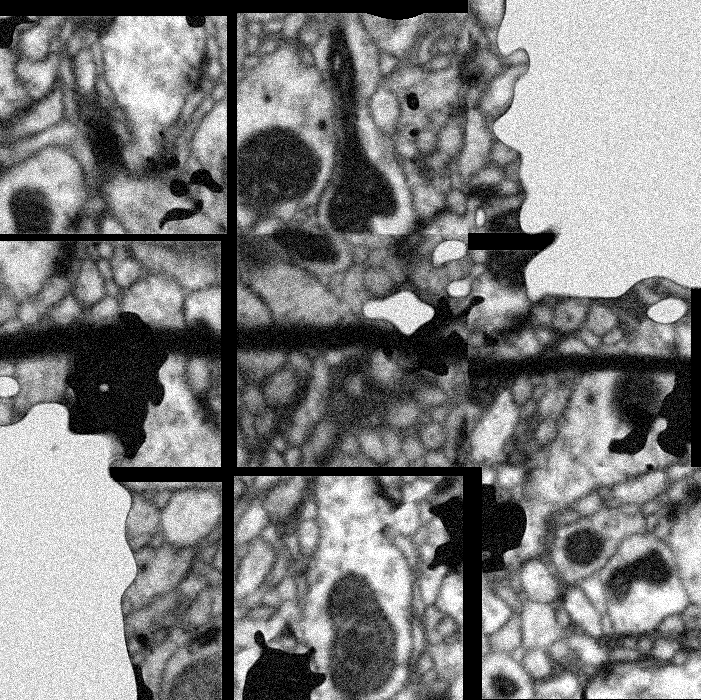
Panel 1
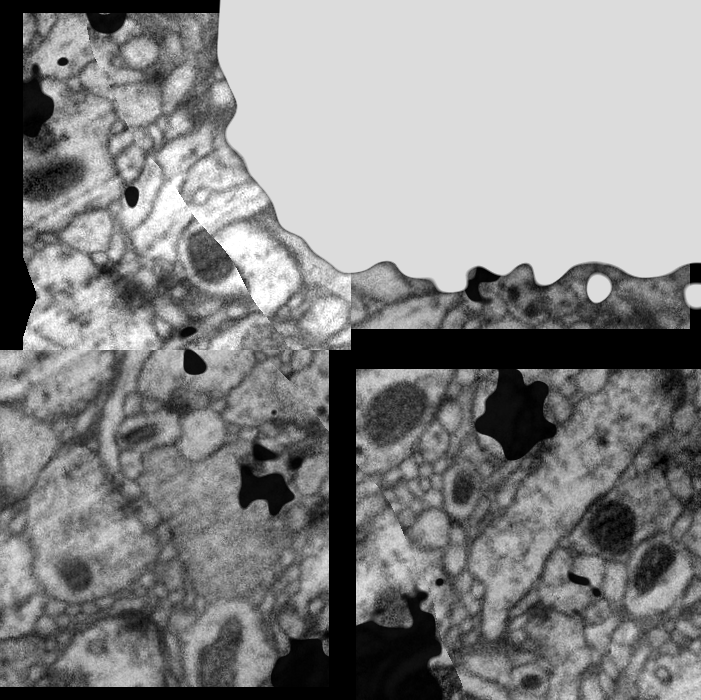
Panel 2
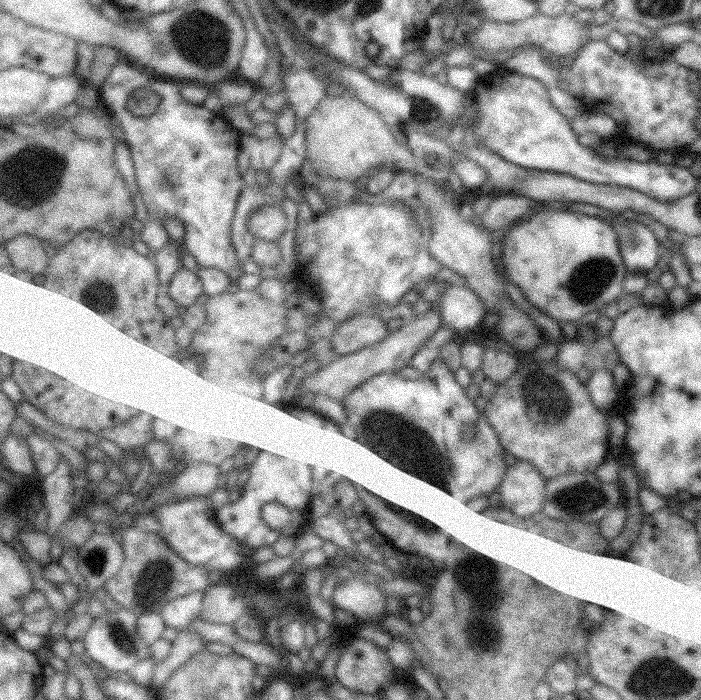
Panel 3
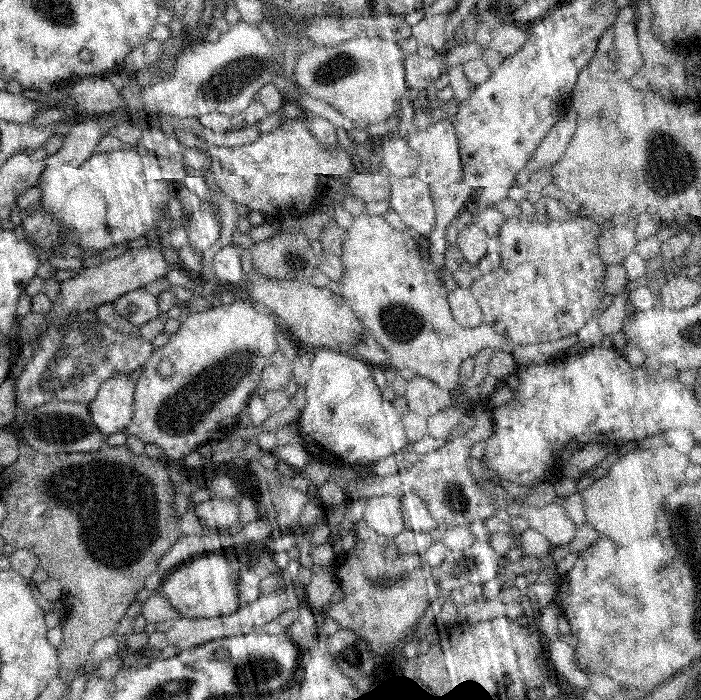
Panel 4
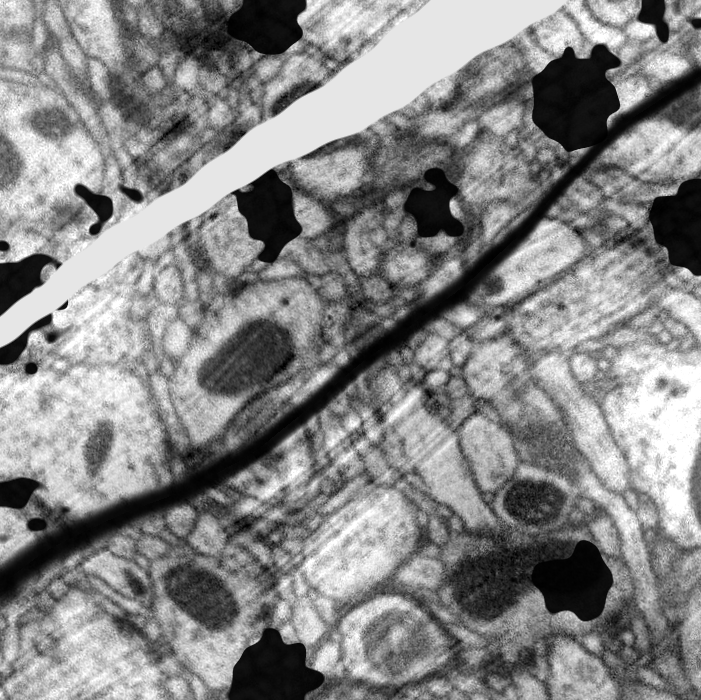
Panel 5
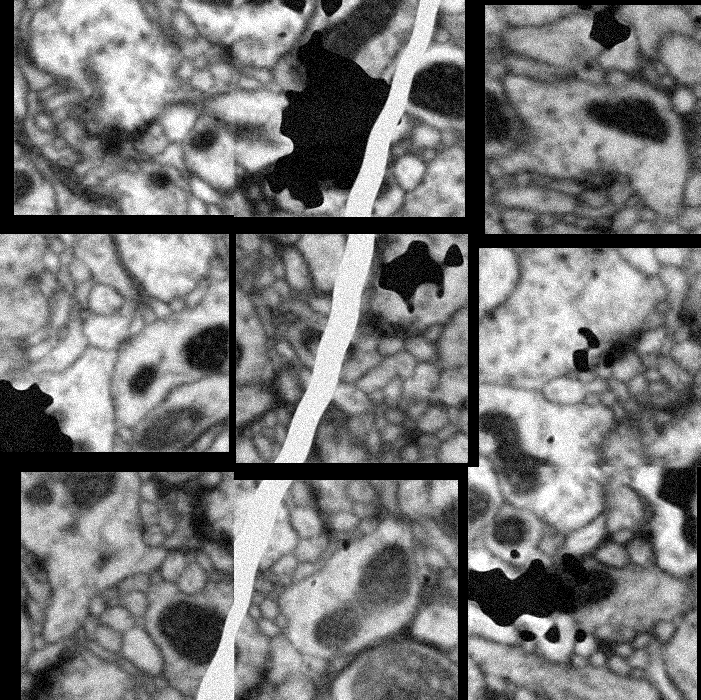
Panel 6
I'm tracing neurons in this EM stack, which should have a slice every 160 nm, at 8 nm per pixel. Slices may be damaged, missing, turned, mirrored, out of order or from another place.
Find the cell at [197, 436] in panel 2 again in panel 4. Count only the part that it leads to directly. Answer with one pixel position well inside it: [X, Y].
[110, 410]

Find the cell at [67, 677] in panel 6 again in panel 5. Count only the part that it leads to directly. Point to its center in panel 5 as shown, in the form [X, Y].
[107, 666]

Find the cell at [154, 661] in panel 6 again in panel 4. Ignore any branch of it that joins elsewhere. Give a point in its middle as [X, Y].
[478, 563]

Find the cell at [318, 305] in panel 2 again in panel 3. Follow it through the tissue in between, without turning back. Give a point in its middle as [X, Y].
[463, 310]

